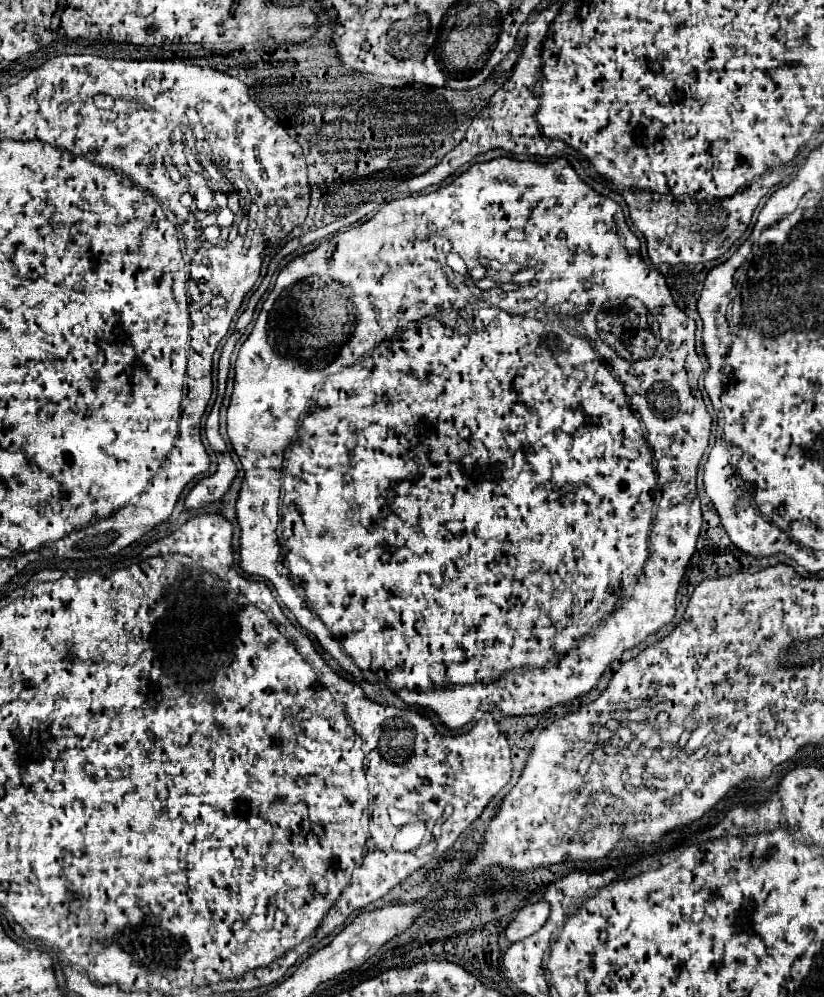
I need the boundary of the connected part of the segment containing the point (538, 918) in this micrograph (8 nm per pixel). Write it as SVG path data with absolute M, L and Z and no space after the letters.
M543 900L523 906L519 910L519 914L507 924L505 938L509 942L515 942L515 940L523 940L523 938L531 936L545 924L547 916L549 916L549 904Z

